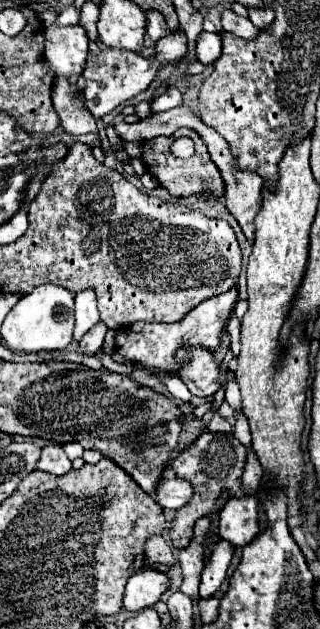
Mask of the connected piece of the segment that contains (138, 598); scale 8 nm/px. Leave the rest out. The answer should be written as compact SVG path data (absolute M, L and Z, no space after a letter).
M142 569L128 579L122 607L130 613L138 613L158 603L162 599L162 593L166 593L170 587L172 581L166 573L158 569Z

